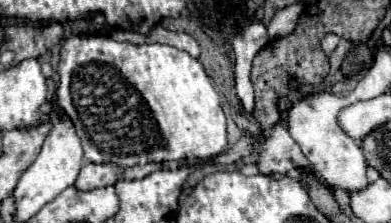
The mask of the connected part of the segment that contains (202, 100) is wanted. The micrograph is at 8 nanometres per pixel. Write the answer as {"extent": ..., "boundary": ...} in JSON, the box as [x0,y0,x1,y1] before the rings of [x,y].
{"extent":[57,36,227,166],"boundary":[[[69,36],[61,44],[61,60],[59,60],[59,78],[61,84],[57,88],[57,106],[61,112],[73,120],[73,126],[77,128],[77,136],[83,146],[83,160],[93,164],[121,164],[121,166],[135,166],[135,164],[149,164],[149,162],[175,162],[175,160],[195,160],[195,158],[211,158],[225,150],[227,146],[227,122],[221,108],[221,100],[217,90],[213,88],[209,76],[205,74],[201,62],[193,56],[189,56],[183,50],[177,50],[175,46],[167,44],[131,44],[131,42],[117,42],[109,36]]]}

